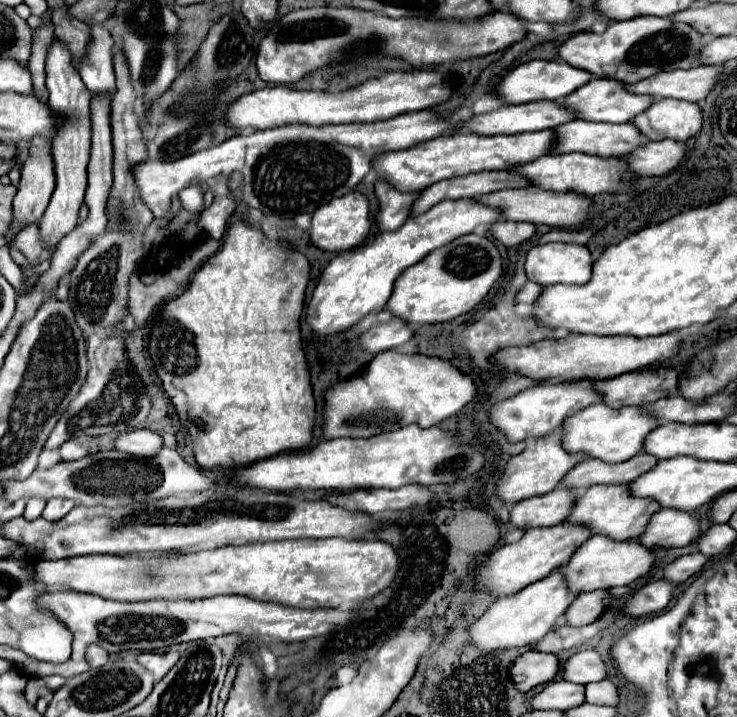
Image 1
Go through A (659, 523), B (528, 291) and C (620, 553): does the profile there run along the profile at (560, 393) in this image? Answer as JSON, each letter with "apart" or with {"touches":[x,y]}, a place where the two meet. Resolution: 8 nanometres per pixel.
{"A":"apart","B":"apart","C":"apart"}

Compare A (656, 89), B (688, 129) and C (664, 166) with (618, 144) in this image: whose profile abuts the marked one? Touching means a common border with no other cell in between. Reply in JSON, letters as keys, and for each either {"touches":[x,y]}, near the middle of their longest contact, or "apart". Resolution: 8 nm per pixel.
{"A":"apart","B":{"touches":[638,131]},"C":{"touches":[633,149]}}

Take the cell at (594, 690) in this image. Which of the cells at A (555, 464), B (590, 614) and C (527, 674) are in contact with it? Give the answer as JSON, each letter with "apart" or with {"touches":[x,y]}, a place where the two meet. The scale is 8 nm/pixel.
{"A":"apart","B":"apart","C":"apart"}

